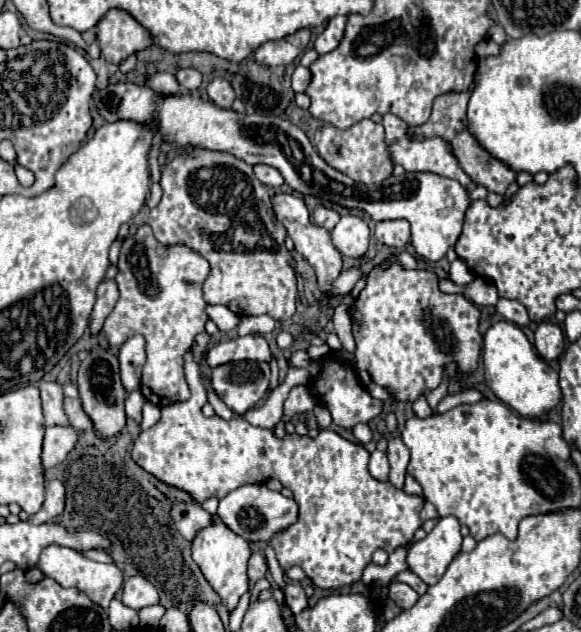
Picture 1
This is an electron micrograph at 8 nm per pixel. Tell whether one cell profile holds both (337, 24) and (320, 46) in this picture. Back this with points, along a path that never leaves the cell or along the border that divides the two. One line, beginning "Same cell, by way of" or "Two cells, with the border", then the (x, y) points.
Same cell, by way of (328, 37), (328, 46)

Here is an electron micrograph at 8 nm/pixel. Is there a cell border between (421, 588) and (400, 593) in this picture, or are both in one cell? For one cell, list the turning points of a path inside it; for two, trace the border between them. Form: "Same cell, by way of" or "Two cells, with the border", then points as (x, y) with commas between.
Two cells, with the border (392, 582), (408, 584), (419, 596)

